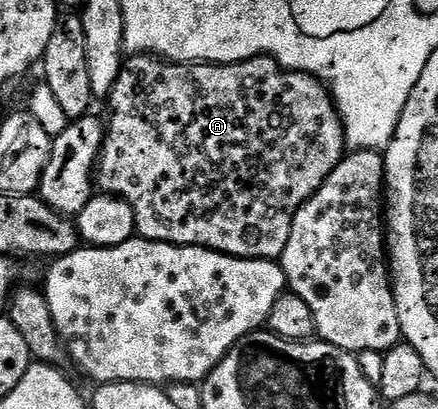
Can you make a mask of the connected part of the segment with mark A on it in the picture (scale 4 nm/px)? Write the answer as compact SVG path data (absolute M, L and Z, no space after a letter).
M130 55L123 62L116 85L110 90L109 103L110 123L108 119L108 130L96 164L97 190L128 201L134 214L135 232L141 238L173 243L176 247L206 247L209 251L219 251L221 255L233 255L235 259L281 260L296 213L318 192L320 185L324 185L347 150L342 119L325 83L303 71L287 71L268 55L257 55L242 63L171 63L152 55Z

